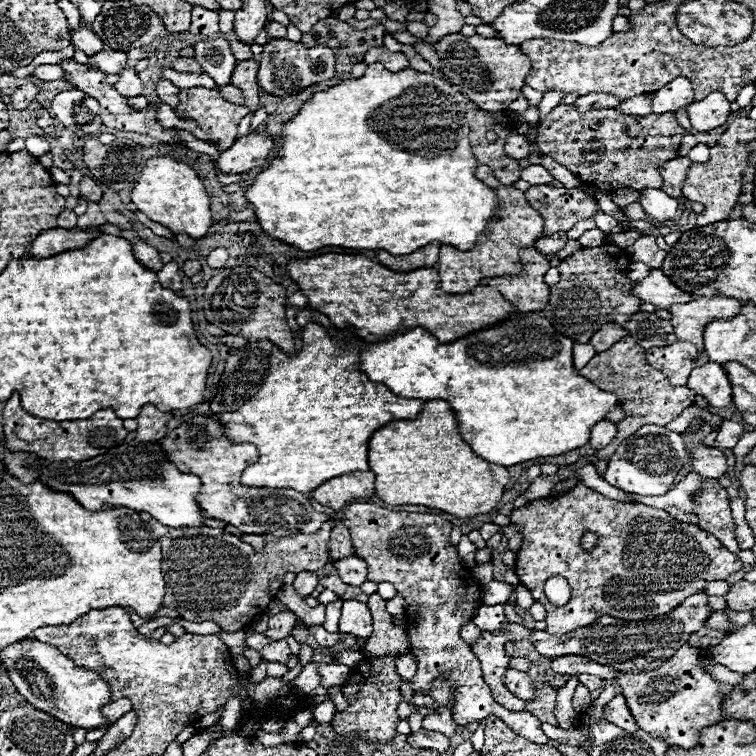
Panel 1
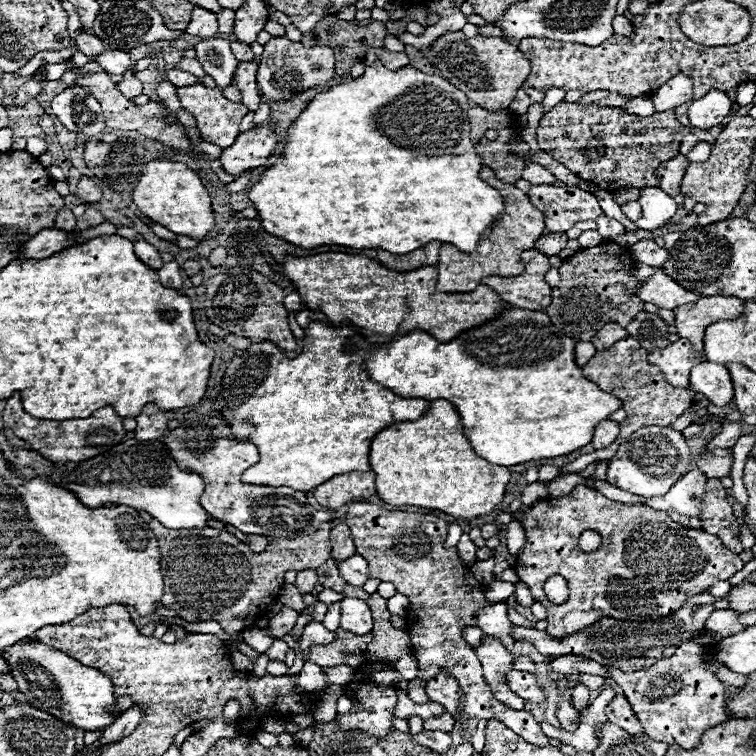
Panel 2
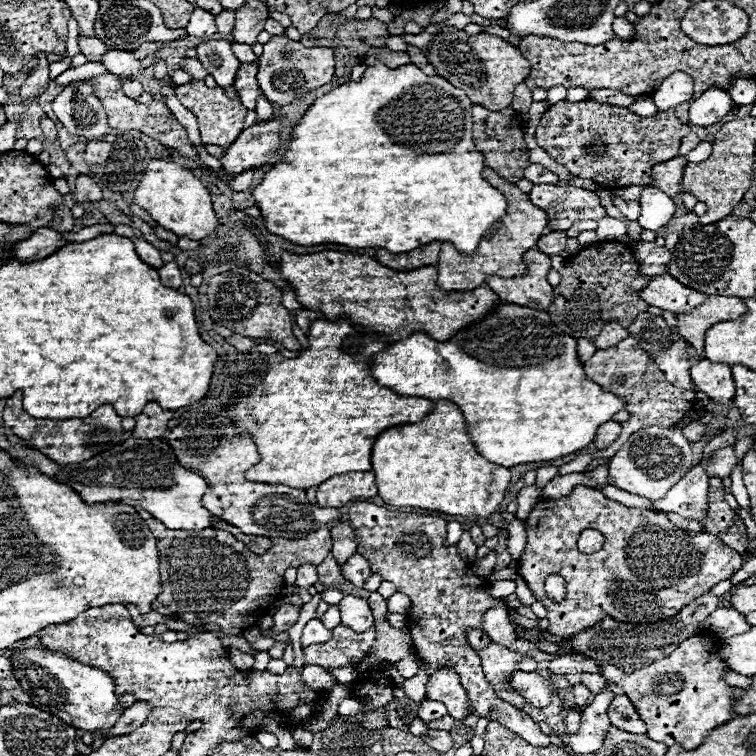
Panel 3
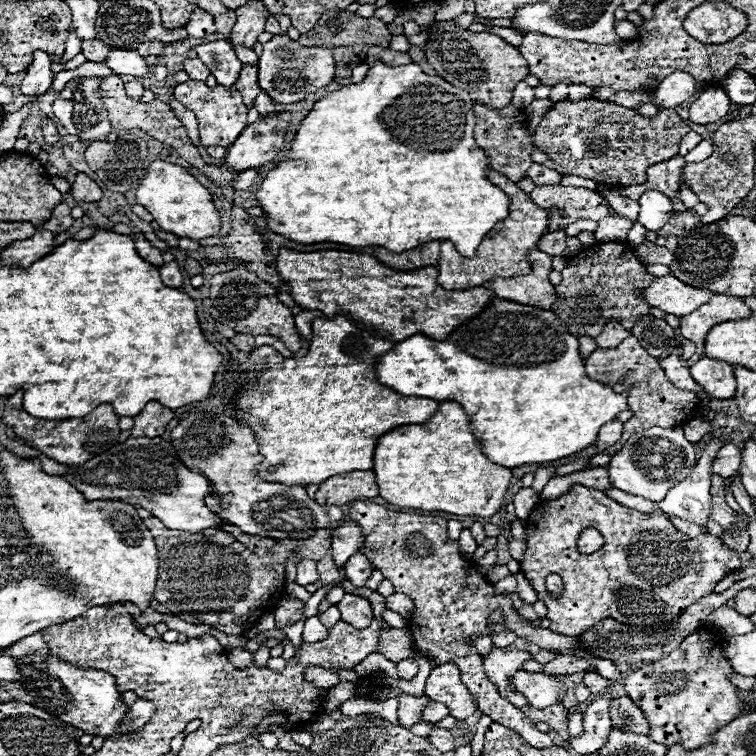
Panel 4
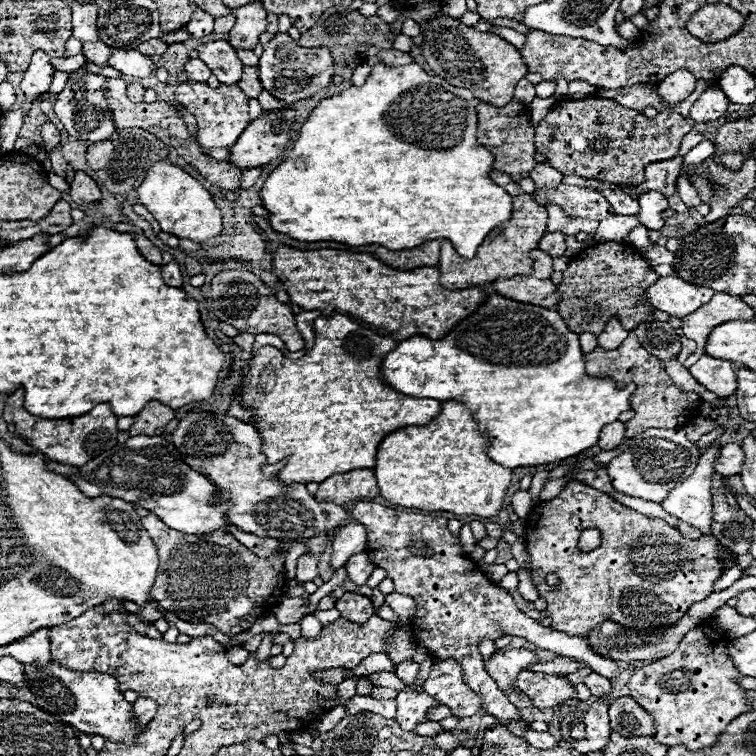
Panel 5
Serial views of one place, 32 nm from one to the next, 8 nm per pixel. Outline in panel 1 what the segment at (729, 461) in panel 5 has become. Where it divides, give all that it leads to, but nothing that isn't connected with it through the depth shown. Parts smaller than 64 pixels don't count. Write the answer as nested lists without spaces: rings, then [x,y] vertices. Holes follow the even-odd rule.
[[[698,446],[692,452],[692,470],[704,478],[720,478],[728,474],[728,456],[724,450]]]

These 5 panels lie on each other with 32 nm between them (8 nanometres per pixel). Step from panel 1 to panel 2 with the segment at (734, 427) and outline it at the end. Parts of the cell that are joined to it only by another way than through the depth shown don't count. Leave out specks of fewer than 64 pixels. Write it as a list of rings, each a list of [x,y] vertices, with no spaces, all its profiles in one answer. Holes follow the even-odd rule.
[[[724,422],[722,432],[718,436],[714,436],[710,444],[706,444],[706,450],[710,452],[710,450],[716,450],[716,448],[732,448],[738,438],[740,438],[740,426]]]

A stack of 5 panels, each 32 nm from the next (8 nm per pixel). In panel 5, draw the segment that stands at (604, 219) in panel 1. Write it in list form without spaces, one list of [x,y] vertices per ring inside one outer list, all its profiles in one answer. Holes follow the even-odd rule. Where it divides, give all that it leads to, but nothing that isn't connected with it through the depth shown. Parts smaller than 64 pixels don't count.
[[[614,215],[612,218],[606,218],[599,222],[594,239],[598,243],[612,241],[612,242],[624,242],[628,237],[630,230],[641,224],[639,216],[623,216]],[[630,228],[630,230],[626,230]]]

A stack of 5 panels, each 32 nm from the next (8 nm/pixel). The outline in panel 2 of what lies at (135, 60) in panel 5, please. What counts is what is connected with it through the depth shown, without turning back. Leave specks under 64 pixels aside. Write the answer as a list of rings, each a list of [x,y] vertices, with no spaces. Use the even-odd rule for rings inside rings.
[[[106,50],[96,58],[96,62],[104,68],[108,74],[126,74],[126,72],[138,72],[136,62],[130,58],[128,52],[122,50]]]

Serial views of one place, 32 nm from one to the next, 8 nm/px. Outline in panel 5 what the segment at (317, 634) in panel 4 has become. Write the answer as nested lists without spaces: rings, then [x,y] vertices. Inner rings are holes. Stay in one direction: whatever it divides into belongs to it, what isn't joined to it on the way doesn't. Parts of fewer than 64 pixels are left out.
[[[304,616],[300,620],[300,626],[302,626],[302,636],[310,636],[310,638],[314,638],[316,636],[314,632],[318,632],[322,628],[322,624],[314,616]]]

